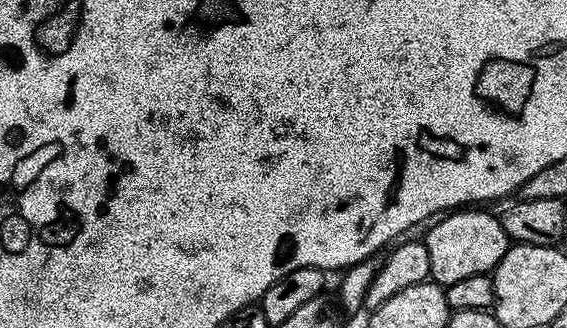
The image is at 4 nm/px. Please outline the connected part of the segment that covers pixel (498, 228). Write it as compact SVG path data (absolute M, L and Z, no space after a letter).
M488 210L449 211L431 225L428 233L423 233L426 251L430 253L430 277L435 283L447 286L473 274L495 273L498 262L508 253L510 241L499 215L484 211Z

